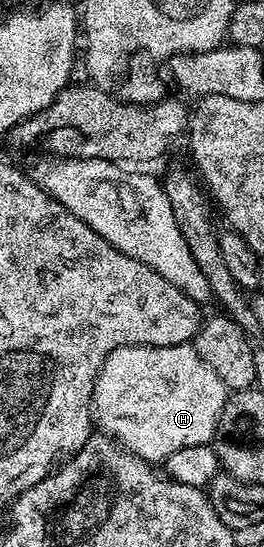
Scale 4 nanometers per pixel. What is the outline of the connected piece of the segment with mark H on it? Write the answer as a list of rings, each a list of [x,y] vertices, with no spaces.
[[[192,343],[169,347],[119,347],[106,357],[92,384],[94,423],[125,451],[156,465],[190,445],[211,444],[229,389],[198,357]]]

